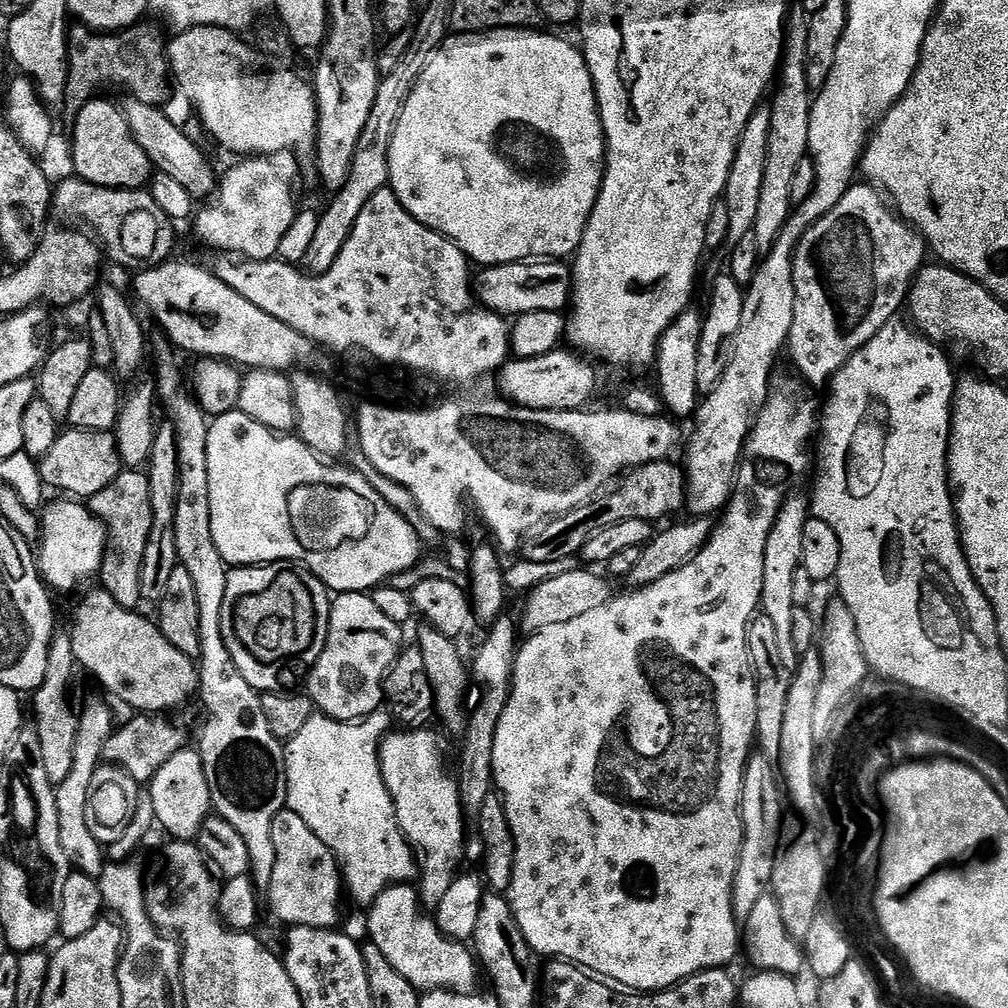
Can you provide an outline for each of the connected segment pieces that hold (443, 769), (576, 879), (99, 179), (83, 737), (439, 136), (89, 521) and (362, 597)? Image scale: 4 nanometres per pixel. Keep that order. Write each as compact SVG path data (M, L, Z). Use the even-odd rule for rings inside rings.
M432 730L396 731L385 736L380 743L380 769L388 792L392 795L398 826L416 855L420 903L425 909L435 910L461 871L464 811L460 805L460 785L457 777L453 773L452 776L448 773L448 768L444 765L444 752L440 749L440 740Z
M773 375L768 382L768 397L756 414L756 419L752 426L752 431L748 434L748 441L744 443L744 452L740 455L740 466L736 470L736 483L732 485L732 496L728 499L722 515L715 521L712 533L708 535L708 540L686 562L686 566L678 566L666 578L658 578L658 582L647 584L645 588L637 588L629 591L629 596L617 595L607 604L603 604L598 610L590 610L590 614L582 614L582 618L574 618L574 622L561 622L559 626L546 626L546 630L538 630L527 637L528 640L519 645L516 654L516 663L512 666L512 689L510 698L506 702L506 710L502 710L502 722L498 722L498 730L494 734L494 762L492 763L492 778L495 791L501 800L504 801L504 809L508 815L508 829L512 831L512 841L516 844L516 857L514 858L514 872L512 881L506 893L508 906L512 910L512 917L516 920L517 927L526 938L529 948L533 953L540 952L547 958L558 960L569 960L571 964L576 964L579 968L585 968L594 976L602 976L605 980L618 982L623 988L630 988L634 992L651 994L662 992L670 988L675 988L682 980L688 980L691 976L696 976L700 972L709 970L720 970L736 956L736 951L742 948L742 932L738 927L738 921L732 909L732 887L734 886L734 874L740 861L740 851L744 841L744 823L740 817L740 795L744 785L744 767L749 756L754 750L756 739L756 715L758 714L758 698L756 697L756 675L752 669L752 659L750 650L746 642L748 624L753 616L757 615L762 598L762 562L766 558L766 538L770 538L770 530L780 508L784 505L786 497L789 495L792 480L800 480L804 476L804 471L808 468L808 439L812 436L812 431L818 428L818 408L808 401L809 389L803 380L792 376Z
M93 98L83 104L74 117L76 124L70 131L75 175L99 188L130 188L140 190L149 183L150 161L142 146L134 138L123 111L108 100Z
M92 700L78 712L80 725L78 738L74 746L74 766L70 766L70 774L60 784L55 785L56 805L58 806L58 838L62 850L68 855L69 865L75 871L84 872L88 876L99 877L104 871L105 849L96 841L94 834L86 827L86 802L90 790L90 778L94 778L96 769L101 765L106 742L114 731L112 716L107 712L100 700Z
M497 28L494 32L466 32L449 35L443 41L442 47L428 61L426 70L422 70L410 98L406 98L406 106L402 106L402 114L398 118L394 138L390 142L388 179L400 204L415 220L422 222L430 230L439 232L448 240L452 240L464 251L469 261L476 263L477 260L480 266L519 264L532 262L537 258L571 257L582 242L588 219L600 193L600 184L604 180L605 142L596 140L596 128L584 128L584 120L576 120L576 116L572 116L572 108L593 108L596 105L596 92L588 92L592 75L588 69L588 63L584 61L583 51L575 43L569 48L564 48L564 41L556 44L556 34L540 31ZM564 72L568 72L568 84L576 80L576 88L580 88L580 92L576 92L576 88L568 88L568 84L560 84L560 88L556 88L556 80L564 80Z
M60 498L57 504L52 504L42 512L42 539L38 544L38 567L44 583L49 589L57 588L60 592L72 592L83 580L88 580L100 571L100 563L104 561L104 550L106 547L106 533L103 524L92 515L83 503L73 502L68 498Z
M341 592L331 601L326 631L316 663L311 665L306 677L306 695L331 720L363 720L385 703L384 677L405 647L405 629L390 622L390 618L374 606L371 595Z

